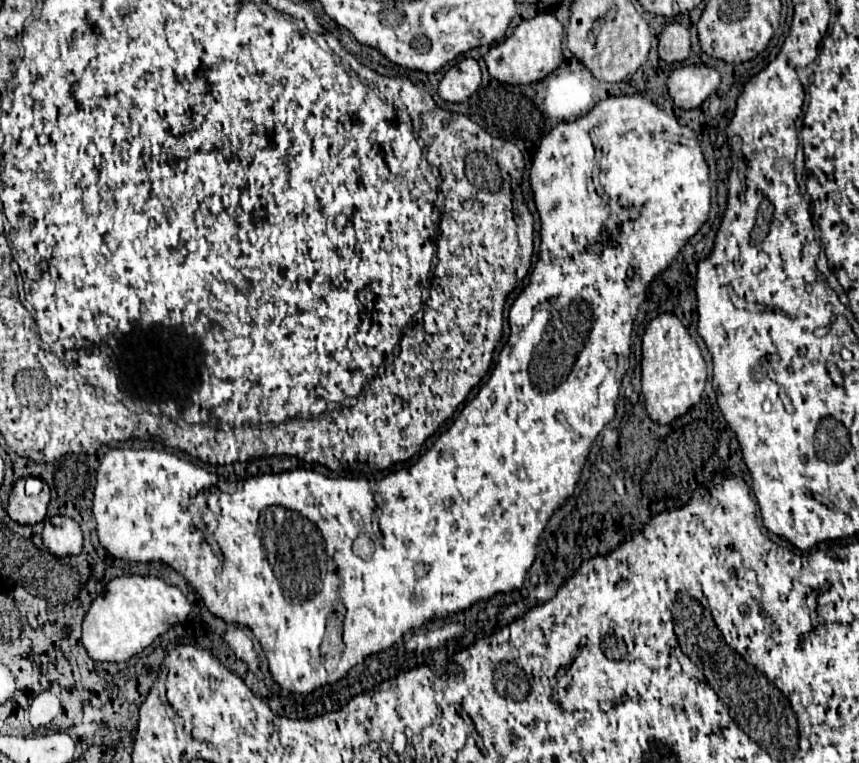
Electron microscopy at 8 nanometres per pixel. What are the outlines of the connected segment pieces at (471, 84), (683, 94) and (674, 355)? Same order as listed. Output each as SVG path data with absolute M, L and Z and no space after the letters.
M464 58L460 64L452 66L440 86L438 94L446 102L464 102L470 98L480 86L480 66L474 58Z
M682 66L668 76L668 94L682 110L694 110L720 88L720 74L710 66Z
M660 314L658 318L654 318L642 338L642 394L646 398L648 416L652 416L656 424L672 424L672 420L678 420L680 416L684 416L684 412L690 412L700 402L706 378L708 372L700 348L690 338L684 324L672 314Z

